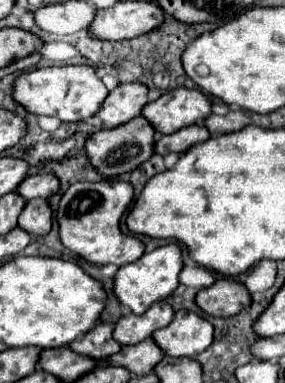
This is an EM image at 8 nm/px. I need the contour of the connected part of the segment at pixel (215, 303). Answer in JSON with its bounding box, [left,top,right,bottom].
[197,280,251,316]

